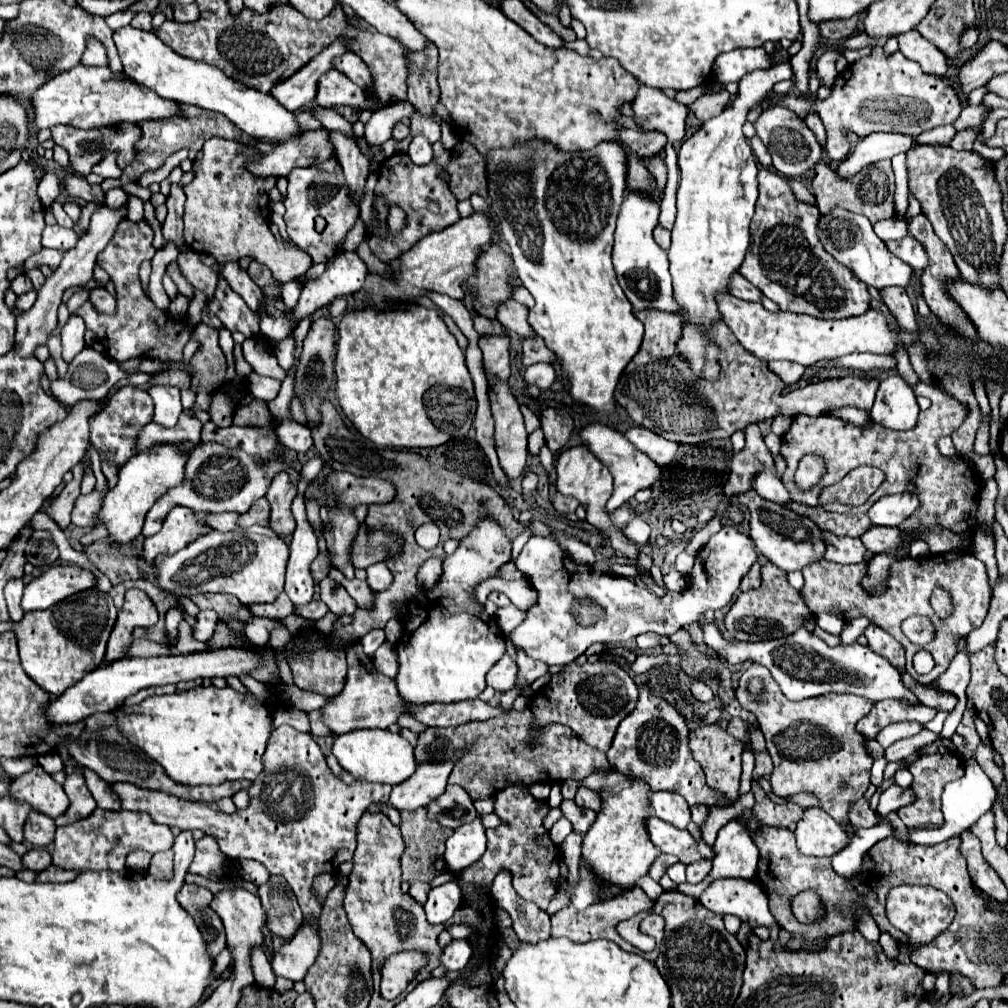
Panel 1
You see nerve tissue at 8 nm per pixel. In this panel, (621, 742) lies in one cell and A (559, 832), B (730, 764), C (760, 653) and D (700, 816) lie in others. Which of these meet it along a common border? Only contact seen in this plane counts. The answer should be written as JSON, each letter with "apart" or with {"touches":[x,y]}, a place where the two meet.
{"A":"apart","B":{"touches":[703,769]},"C":"apart","D":{"touches":[701,803]}}

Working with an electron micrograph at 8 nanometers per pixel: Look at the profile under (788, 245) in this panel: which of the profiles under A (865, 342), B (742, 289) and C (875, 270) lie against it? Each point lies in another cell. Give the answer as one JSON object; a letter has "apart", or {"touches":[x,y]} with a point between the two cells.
{"A":{"touches":[823,318]},"B":{"touches":[752,283]},"C":{"touches":[834,257]}}

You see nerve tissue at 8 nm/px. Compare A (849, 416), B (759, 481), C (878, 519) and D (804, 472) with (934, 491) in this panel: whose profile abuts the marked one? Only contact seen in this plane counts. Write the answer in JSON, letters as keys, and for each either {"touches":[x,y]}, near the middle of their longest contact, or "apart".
{"A":{"touches":[846,422]},"B":{"touches":[785,488]},"C":{"touches":[901,492]},"D":{"touches":[803,490]}}

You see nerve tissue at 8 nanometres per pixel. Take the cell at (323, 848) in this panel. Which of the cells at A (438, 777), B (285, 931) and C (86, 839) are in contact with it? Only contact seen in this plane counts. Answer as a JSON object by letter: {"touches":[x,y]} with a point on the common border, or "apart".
{"A":{"touches":[389,794]},"B":{"touches":[291,891]},"C":{"touches":[147,815]}}

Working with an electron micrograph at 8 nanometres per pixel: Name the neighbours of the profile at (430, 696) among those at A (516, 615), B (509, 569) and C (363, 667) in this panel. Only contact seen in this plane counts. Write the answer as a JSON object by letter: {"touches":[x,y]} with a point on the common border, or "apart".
{"A":{"touches":[499,626]},"B":{"touches":[499,567]},"C":{"touches":[398,692]}}

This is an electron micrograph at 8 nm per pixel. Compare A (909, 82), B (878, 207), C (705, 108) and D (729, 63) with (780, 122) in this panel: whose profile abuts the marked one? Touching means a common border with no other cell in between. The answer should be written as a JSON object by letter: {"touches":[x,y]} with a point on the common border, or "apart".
{"A":{"touches":[789,109]},"B":{"touches":[816,166]},"C":"apart","D":"apart"}

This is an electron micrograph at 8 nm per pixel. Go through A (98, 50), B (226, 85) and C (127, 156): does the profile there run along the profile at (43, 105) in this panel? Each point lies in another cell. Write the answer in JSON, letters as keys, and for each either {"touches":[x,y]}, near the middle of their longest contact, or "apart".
{"A":{"touches":[94,66]},"B":{"touches":[150,89]},"C":{"touches":[94,128]}}

